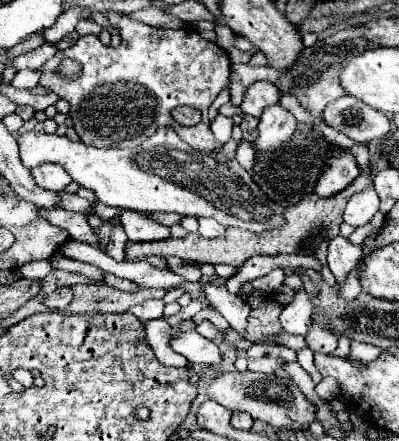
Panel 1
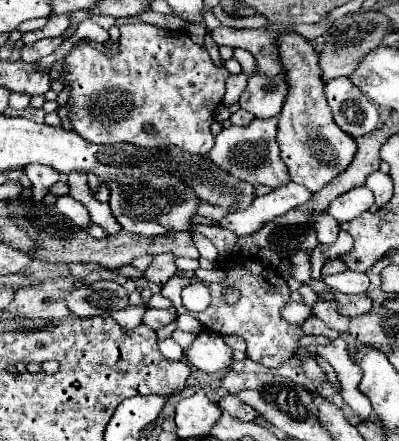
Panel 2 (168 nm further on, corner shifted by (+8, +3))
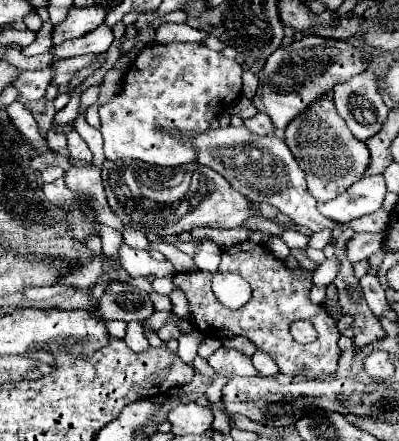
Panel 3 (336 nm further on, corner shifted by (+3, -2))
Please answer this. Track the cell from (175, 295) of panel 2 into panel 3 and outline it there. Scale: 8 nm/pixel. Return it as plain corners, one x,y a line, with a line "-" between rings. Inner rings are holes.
239,242
221,250
221,264
219,272
237,272
251,284
251,300
241,306
239,310
225,308
211,290
211,272
197,270
197,272
177,272
173,282
181,288
189,300
191,318
197,330
211,338
231,338
233,334
249,338
259,350
265,350
279,366
279,370
287,376
305,376
305,378
323,378
331,376
337,370
339,360
339,346
337,338
339,332
335,328
335,320
327,314
325,306
311,304
309,290
311,290
311,274
305,280
293,276
289,266
275,258
263,244
255,242
-
293,320
311,320
319,338
311,344
299,344
289,334
289,324

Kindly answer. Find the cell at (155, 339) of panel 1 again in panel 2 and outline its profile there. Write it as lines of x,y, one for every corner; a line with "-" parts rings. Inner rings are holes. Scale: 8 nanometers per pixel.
146,309
146,313
144,313
144,323
148,327
152,327
154,331
158,331
160,327
164,327
172,321
174,321
174,317
164,309

